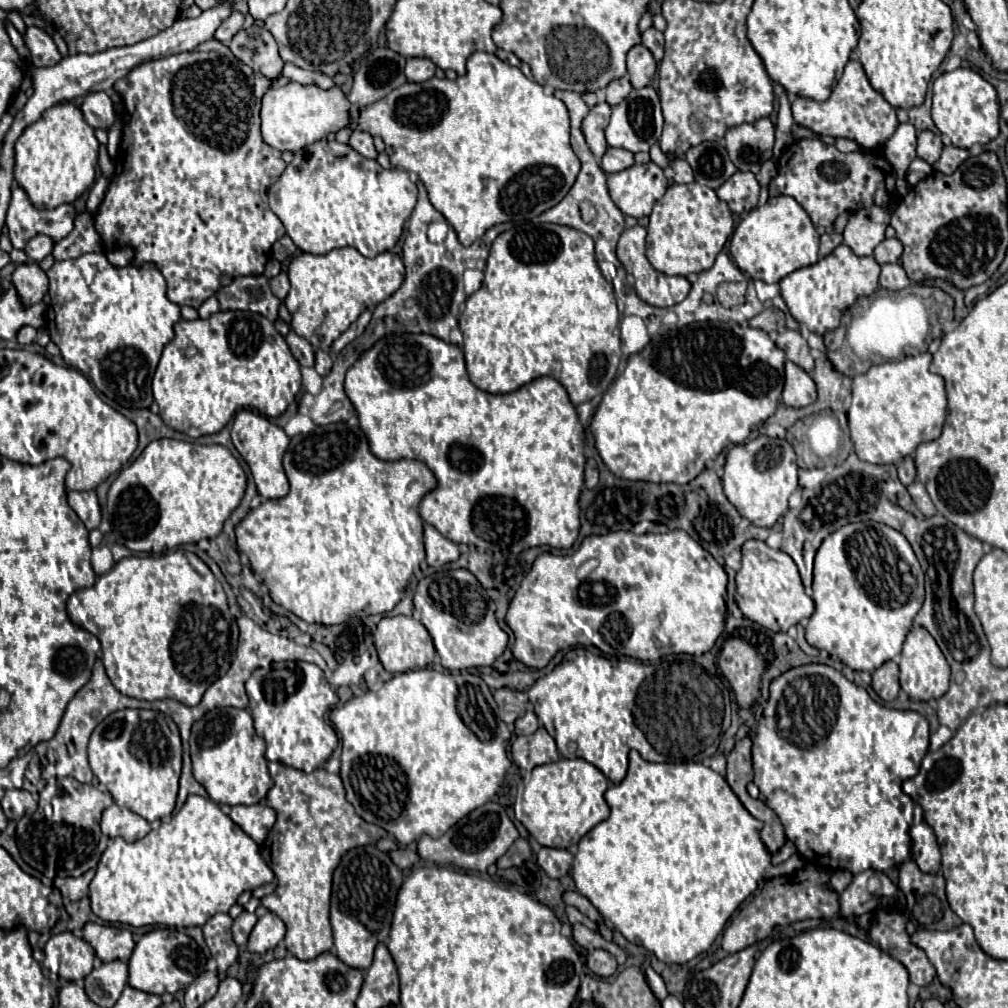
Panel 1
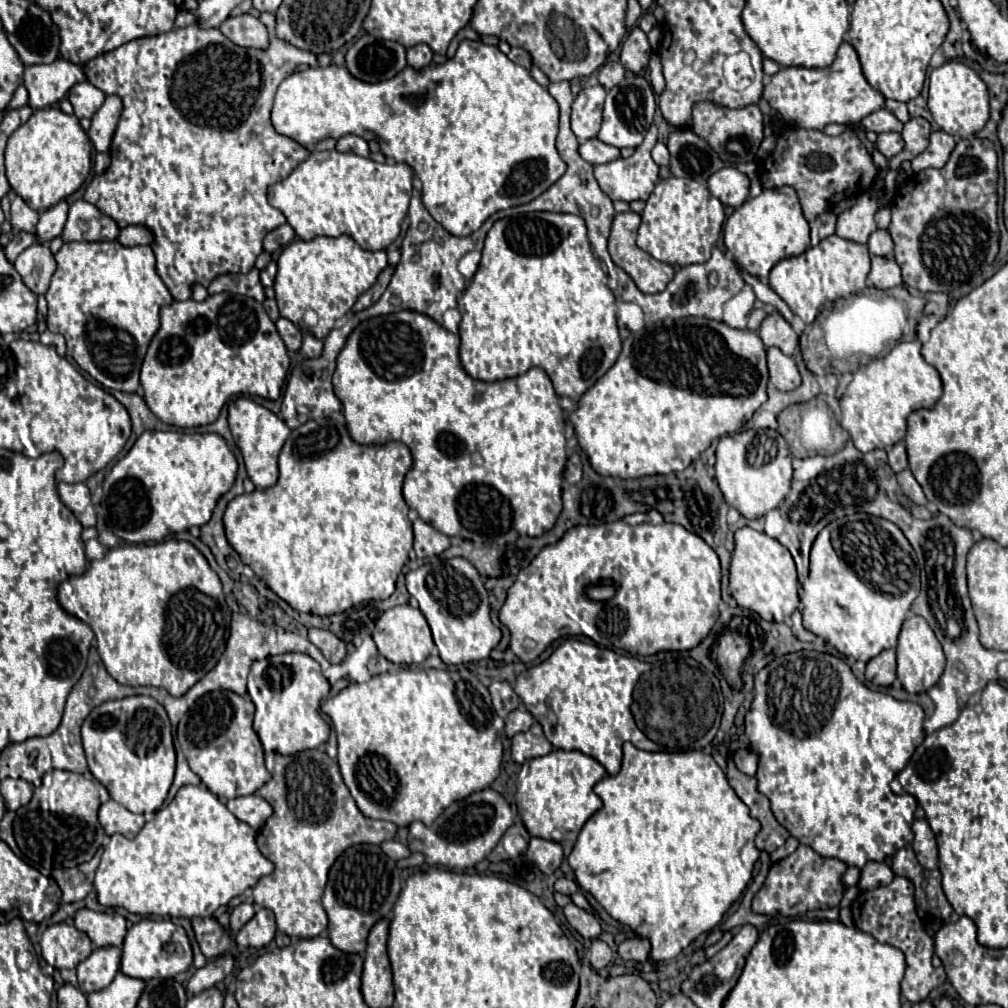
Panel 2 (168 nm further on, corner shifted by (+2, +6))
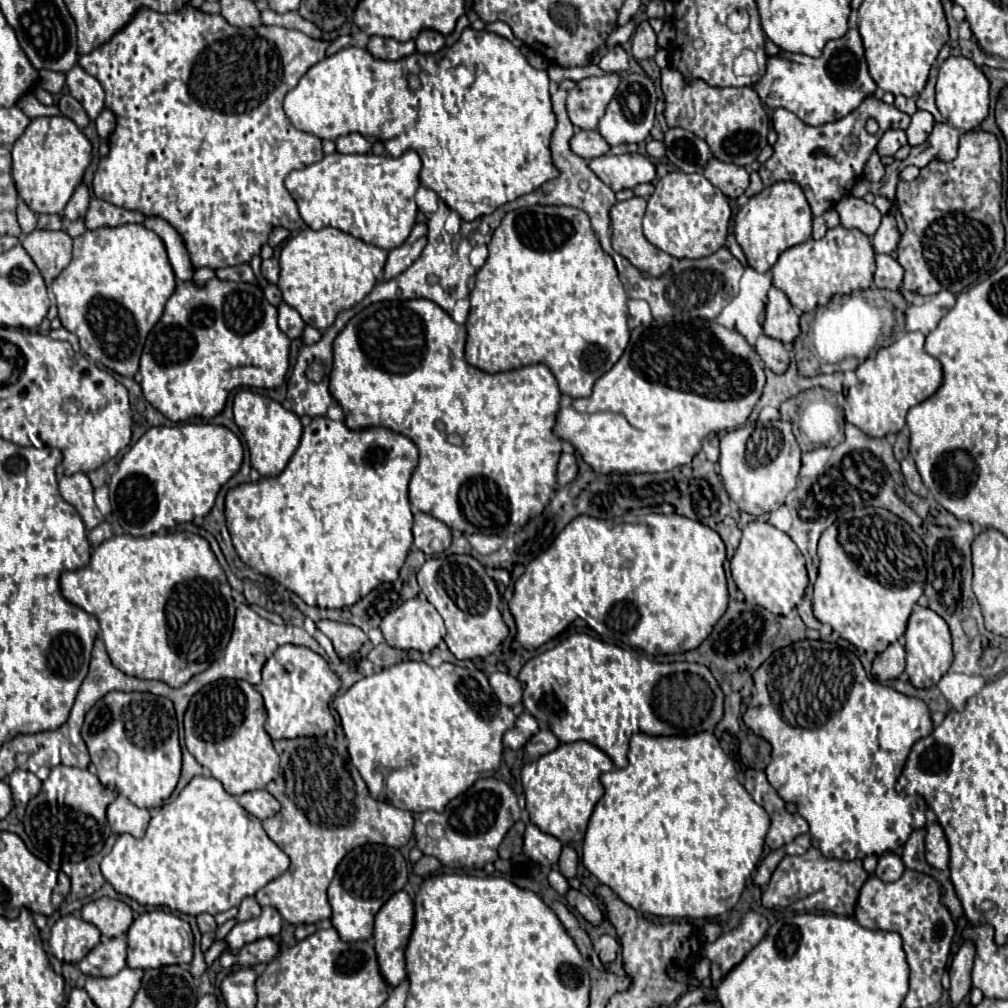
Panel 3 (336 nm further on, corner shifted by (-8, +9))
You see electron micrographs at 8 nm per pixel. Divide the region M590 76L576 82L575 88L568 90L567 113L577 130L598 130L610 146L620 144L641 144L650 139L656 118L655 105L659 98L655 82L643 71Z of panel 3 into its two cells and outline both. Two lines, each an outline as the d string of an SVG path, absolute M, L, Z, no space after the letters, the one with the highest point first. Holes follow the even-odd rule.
M635 69L620 75L619 87L615 91L615 96L611 99L603 118L598 124L598 132L603 136L604 141L610 146L620 144L641 144L650 139L651 129L654 127L656 118L655 105L659 98L655 82L643 71L635 74Z
M603 73L603 75L584 78L576 83L575 88L568 90L566 104L568 118L577 130L598 130L600 119L605 115L607 106L619 87L620 75Z

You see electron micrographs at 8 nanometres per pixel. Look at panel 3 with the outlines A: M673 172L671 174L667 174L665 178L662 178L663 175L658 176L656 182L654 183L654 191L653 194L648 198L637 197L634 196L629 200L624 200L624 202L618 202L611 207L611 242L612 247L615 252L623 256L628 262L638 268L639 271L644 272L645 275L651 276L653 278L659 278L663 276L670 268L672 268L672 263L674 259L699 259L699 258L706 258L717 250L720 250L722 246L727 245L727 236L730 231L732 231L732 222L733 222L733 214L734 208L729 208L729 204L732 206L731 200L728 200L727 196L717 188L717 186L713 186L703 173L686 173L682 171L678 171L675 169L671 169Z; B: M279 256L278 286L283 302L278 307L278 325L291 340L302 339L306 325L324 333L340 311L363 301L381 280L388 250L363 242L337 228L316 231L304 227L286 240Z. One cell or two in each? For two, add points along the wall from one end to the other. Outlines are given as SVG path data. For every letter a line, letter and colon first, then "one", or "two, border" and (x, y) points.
A: two, border (647, 198), (641, 220), (642, 233), (651, 243), (668, 253), (673, 259)
B: two, border (283, 301), (300, 315), (305, 325)

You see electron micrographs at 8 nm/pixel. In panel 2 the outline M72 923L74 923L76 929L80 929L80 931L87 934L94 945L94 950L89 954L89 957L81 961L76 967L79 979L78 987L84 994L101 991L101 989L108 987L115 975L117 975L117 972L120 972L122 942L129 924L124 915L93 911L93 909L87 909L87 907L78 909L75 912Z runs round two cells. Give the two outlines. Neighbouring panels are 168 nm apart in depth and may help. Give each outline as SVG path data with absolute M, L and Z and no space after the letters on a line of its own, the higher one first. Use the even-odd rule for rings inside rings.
M83 907L75 912L72 920L76 929L87 934L93 942L94 948L122 947L122 942L128 929L128 922L124 915L93 911Z
M122 947L94 948L76 967L80 990L87 994L108 987L120 972L121 955Z

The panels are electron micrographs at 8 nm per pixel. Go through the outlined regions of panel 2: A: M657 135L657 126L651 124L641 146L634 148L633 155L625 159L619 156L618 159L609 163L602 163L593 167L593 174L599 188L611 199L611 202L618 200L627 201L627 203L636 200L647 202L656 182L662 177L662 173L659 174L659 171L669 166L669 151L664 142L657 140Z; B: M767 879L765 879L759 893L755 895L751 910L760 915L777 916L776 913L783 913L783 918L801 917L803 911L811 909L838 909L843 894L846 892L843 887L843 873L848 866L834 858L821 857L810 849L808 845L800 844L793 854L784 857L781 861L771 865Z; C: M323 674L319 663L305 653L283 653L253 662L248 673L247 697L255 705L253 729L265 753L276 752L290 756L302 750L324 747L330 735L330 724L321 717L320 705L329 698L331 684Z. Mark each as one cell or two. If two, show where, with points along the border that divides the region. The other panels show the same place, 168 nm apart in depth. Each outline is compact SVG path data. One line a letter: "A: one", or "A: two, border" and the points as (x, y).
A: two, border (657, 140), (649, 150), (649, 156), (656, 164), (662, 167)
B: one
C: one

